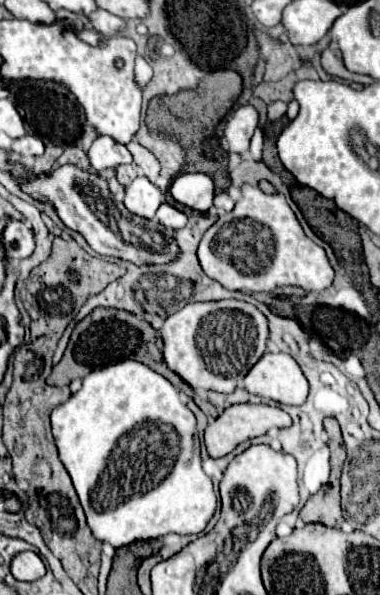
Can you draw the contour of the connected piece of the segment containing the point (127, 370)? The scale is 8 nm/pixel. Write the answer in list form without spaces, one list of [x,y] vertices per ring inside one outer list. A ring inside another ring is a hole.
[[[135,360],[93,370],[83,378],[81,390],[51,412],[51,430],[59,460],[73,480],[87,524],[97,540],[119,548],[169,532],[199,534],[205,530],[215,512],[217,498],[211,478],[201,468],[201,456],[195,446],[195,416],[179,400],[179,390],[167,378]]]

